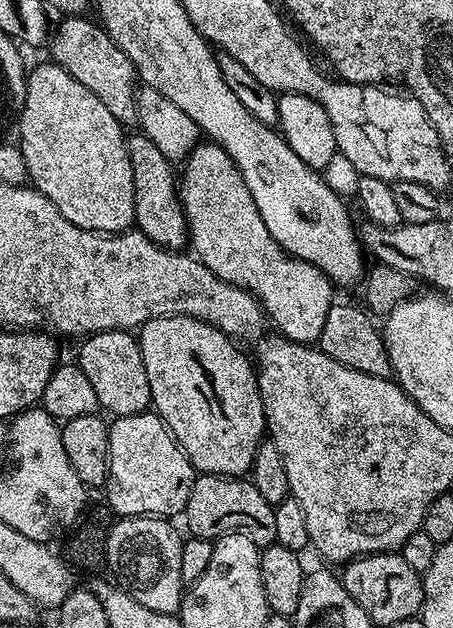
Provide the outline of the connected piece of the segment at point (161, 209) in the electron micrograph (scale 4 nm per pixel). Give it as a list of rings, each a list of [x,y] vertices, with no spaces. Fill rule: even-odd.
[[[142,132],[129,133],[126,141],[130,156],[130,172],[134,172],[134,212],[135,225],[148,237],[155,246],[162,246],[166,250],[183,251],[189,245],[188,221],[180,203],[178,189],[178,174],[173,163],[156,145],[150,136]]]

